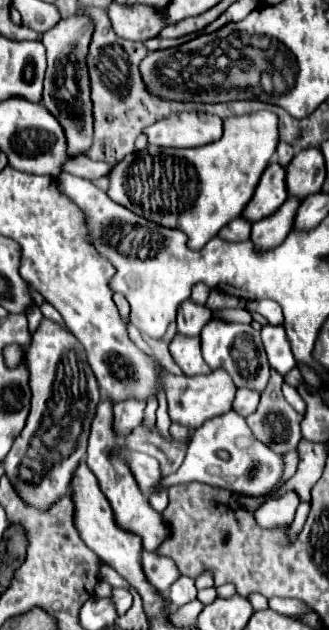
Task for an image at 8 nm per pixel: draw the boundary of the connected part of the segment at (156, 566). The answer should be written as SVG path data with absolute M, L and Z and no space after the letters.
M142 552L142 570L148 584L154 586L162 596L168 594L170 584L180 576L178 568L174 566L174 562L170 562L170 558L156 556L154 552Z

